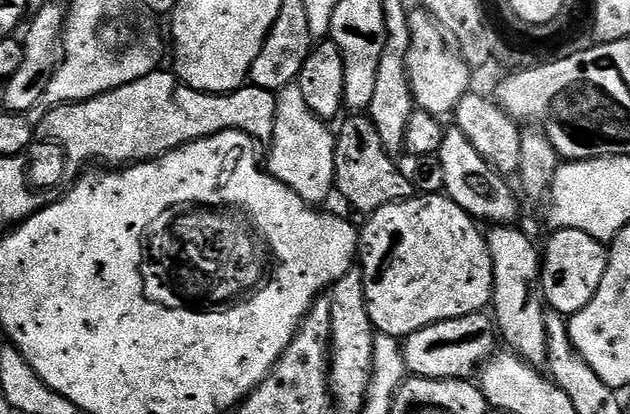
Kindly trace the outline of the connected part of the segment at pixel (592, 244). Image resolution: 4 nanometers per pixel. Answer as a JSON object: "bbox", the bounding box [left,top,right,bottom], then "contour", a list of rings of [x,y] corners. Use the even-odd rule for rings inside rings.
{"bbox":[540,229,608,317],"contour":[[[556,229],[548,239],[548,248],[542,251],[540,285],[544,302],[560,315],[571,317],[587,305],[602,285],[602,273],[606,273],[608,247],[601,240],[590,237],[582,229]]]}

